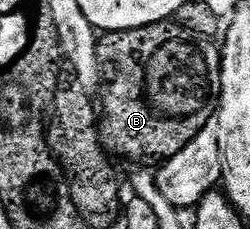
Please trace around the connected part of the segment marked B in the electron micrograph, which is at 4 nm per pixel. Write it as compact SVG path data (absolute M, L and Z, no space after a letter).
M176 22L149 24L123 32L107 32L98 42L101 131L111 149L130 160L161 162L180 154L206 124L215 119L220 90L222 53L213 39L197 36Z

